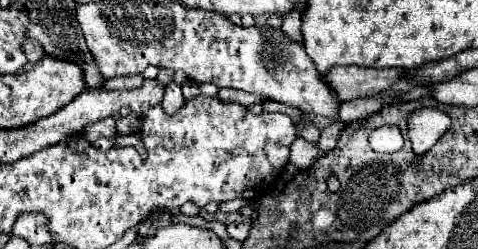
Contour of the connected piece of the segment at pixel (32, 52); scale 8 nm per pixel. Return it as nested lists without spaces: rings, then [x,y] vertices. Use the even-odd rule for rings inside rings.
[[[25,37],[25,41],[23,41],[23,53],[25,53],[25,57],[31,61],[31,63],[35,63],[35,61],[39,61],[41,57],[43,57],[43,47],[41,47],[41,43],[37,43],[35,39],[29,39],[29,37]]]

